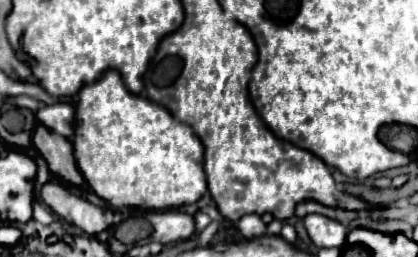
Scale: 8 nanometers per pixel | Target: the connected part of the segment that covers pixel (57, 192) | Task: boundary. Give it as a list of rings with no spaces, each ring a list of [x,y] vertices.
[[[46,182],[40,190],[40,196],[46,206],[52,208],[58,216],[68,220],[70,224],[82,228],[88,234],[100,234],[108,230],[114,224],[114,214],[110,208],[98,208],[90,204],[88,200],[70,194],[62,184],[58,182]]]

